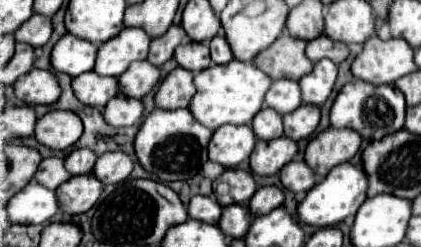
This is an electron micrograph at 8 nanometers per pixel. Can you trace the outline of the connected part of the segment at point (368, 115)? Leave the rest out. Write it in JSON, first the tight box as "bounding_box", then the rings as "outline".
{"bounding_box":[331,80,405,140],"outline":[[[355,80],[341,88],[331,108],[331,126],[357,130],[367,140],[379,140],[387,134],[393,134],[401,130],[403,124],[405,124],[405,98],[391,84],[371,86],[363,80]]]}

